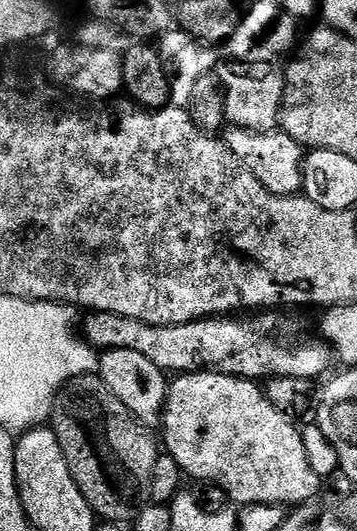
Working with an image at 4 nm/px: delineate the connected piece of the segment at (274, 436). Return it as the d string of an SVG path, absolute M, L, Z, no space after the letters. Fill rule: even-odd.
M196 372L193 374L181 374L174 379L176 382L166 387L165 397L161 409L161 419L163 418L163 442L167 445L166 453L173 460L177 460L177 464L181 467L184 475L188 479L196 478L202 484L210 484L222 488L224 495L228 499L239 502L240 507L256 506L257 504L269 504L270 506L282 506L284 508L292 508L308 501L310 497L320 493L319 486L321 480L317 476L317 472L313 472L313 468L309 464L309 460L305 456L305 448L303 447L302 433L293 423L289 422L284 413L281 413L276 407L271 405L271 401L267 398L264 387L258 381L248 380L246 378L234 378L231 374L217 374L214 372Z

